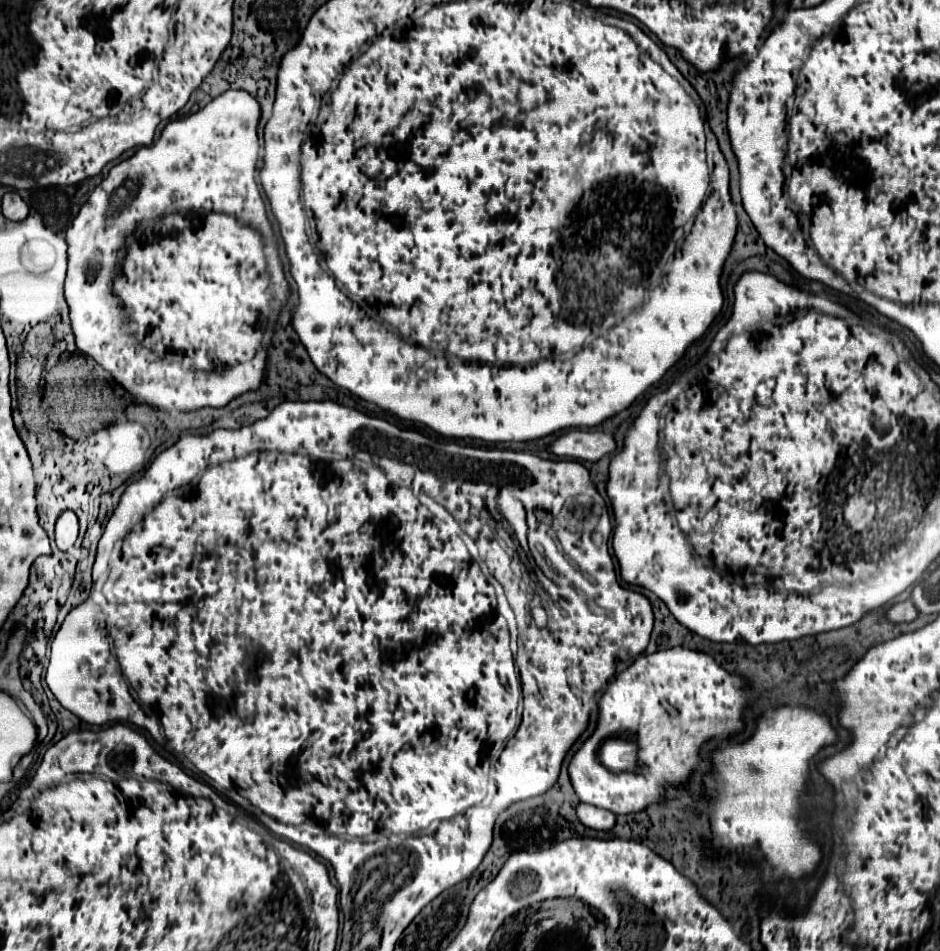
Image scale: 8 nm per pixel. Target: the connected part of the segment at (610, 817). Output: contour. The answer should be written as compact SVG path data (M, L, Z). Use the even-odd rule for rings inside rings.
M579 804L577 806L577 818L581 824L593 830L609 830L615 824L615 814L609 810L601 810L591 804Z

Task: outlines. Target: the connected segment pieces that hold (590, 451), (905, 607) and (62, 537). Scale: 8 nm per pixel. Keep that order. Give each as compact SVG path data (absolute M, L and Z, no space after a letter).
M569 430L565 436L557 438L551 444L551 452L557 456L573 458L573 460L589 460L597 462L605 454L611 454L617 448L615 438L597 430Z
M905 600L905 602L899 602L899 604L893 604L891 608L885 610L885 618L889 622L911 622L915 620L919 614L913 606L911 600Z
M65 510L55 524L55 542L61 552L67 552L79 536L79 520L71 510Z

